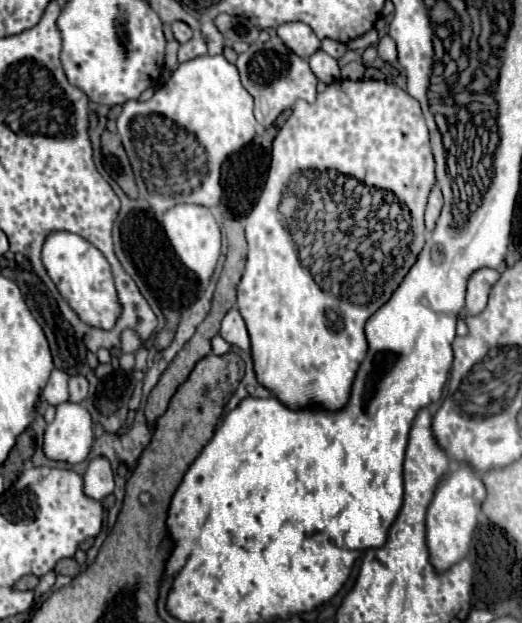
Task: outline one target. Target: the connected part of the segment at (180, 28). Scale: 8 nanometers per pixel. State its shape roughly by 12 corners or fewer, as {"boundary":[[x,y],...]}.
{"boundary":[[183,21],[171,23],[175,39],[187,43],[193,29]]}

